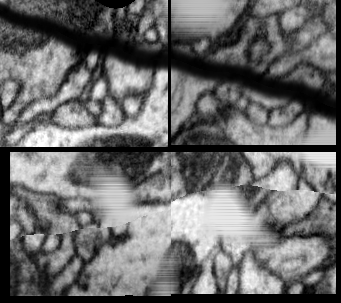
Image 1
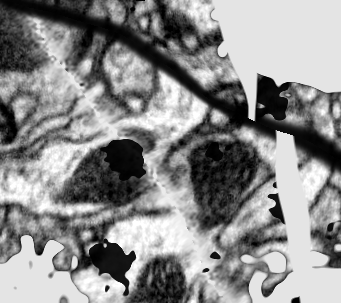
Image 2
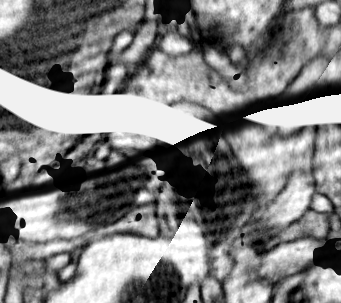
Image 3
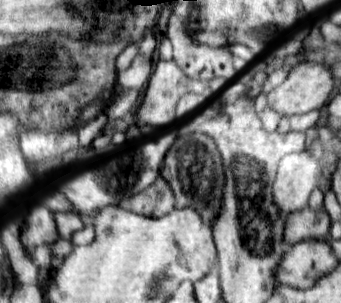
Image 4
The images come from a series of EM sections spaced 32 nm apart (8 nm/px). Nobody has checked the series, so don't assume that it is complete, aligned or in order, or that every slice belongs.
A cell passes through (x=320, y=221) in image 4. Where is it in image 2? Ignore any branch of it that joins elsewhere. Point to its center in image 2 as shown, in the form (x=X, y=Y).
(x=325, y=217)

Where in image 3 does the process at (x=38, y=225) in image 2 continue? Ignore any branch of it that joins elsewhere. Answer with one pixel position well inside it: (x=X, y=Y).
(x=35, y=296)

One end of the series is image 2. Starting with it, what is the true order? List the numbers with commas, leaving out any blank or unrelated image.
2, 1, 3, 4

